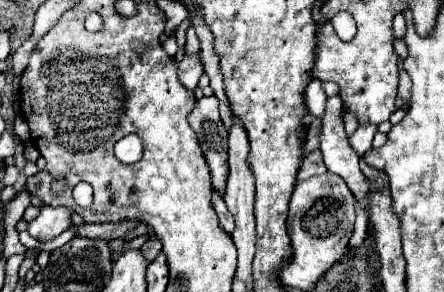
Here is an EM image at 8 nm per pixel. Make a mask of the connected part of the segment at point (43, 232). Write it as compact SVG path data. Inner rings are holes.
M42 207L40 215L30 221L28 225L28 233L32 237L36 237L38 241L50 241L54 237L58 237L62 231L66 231L72 223L72 209L68 207Z

